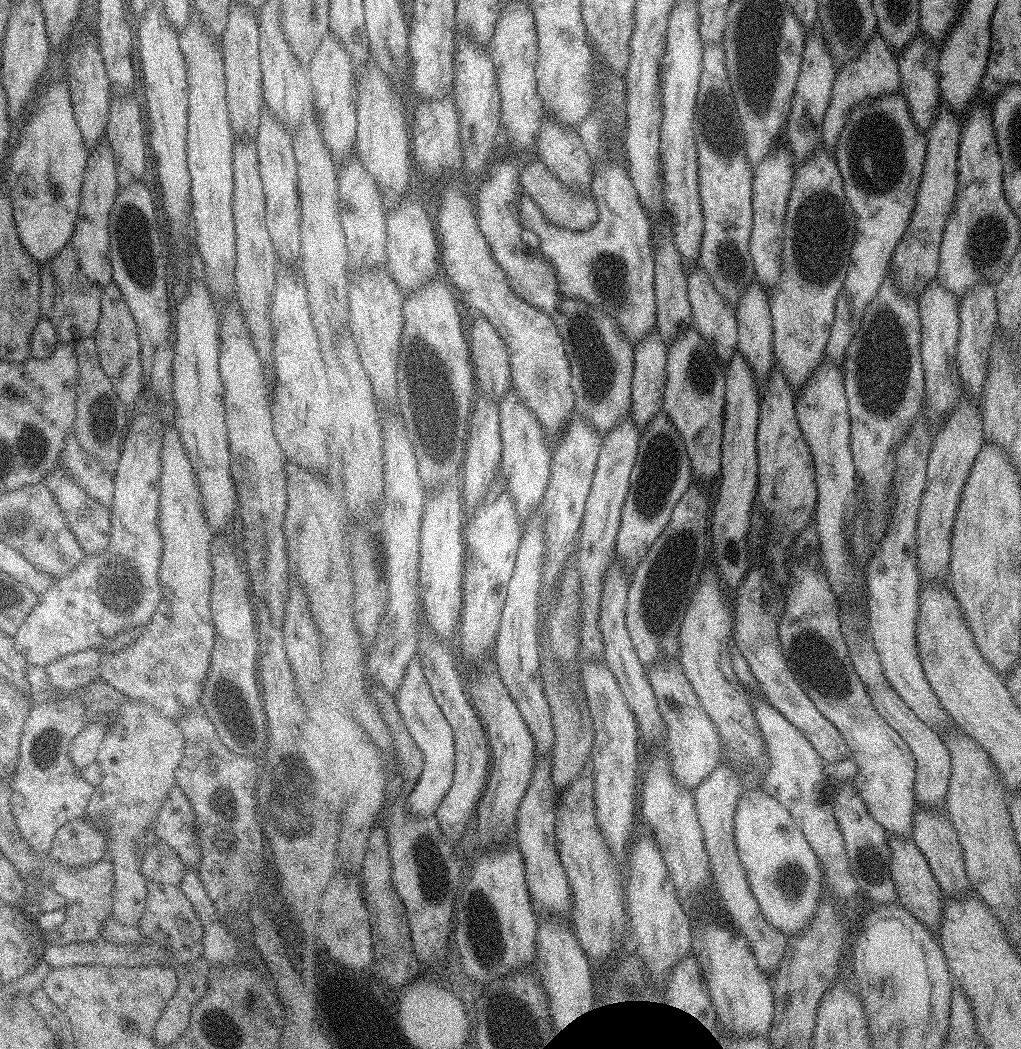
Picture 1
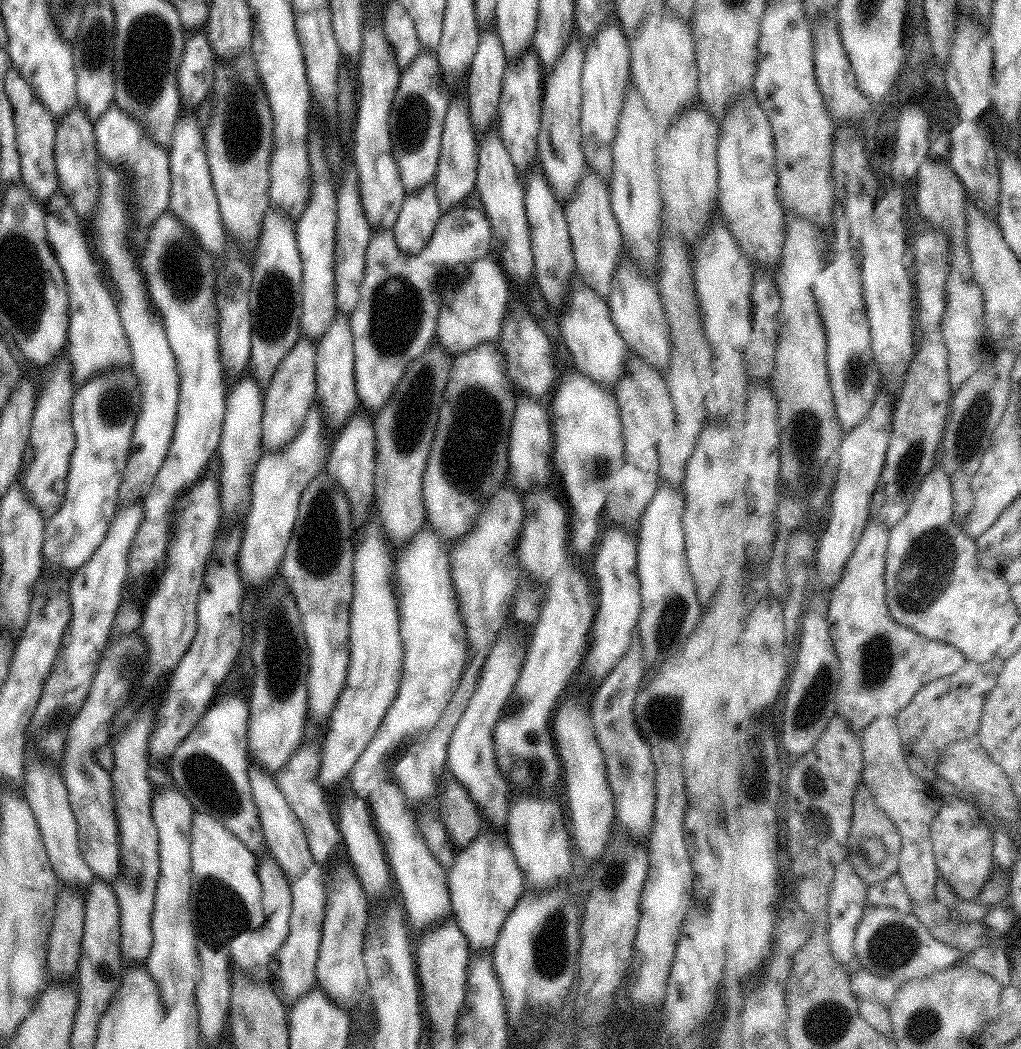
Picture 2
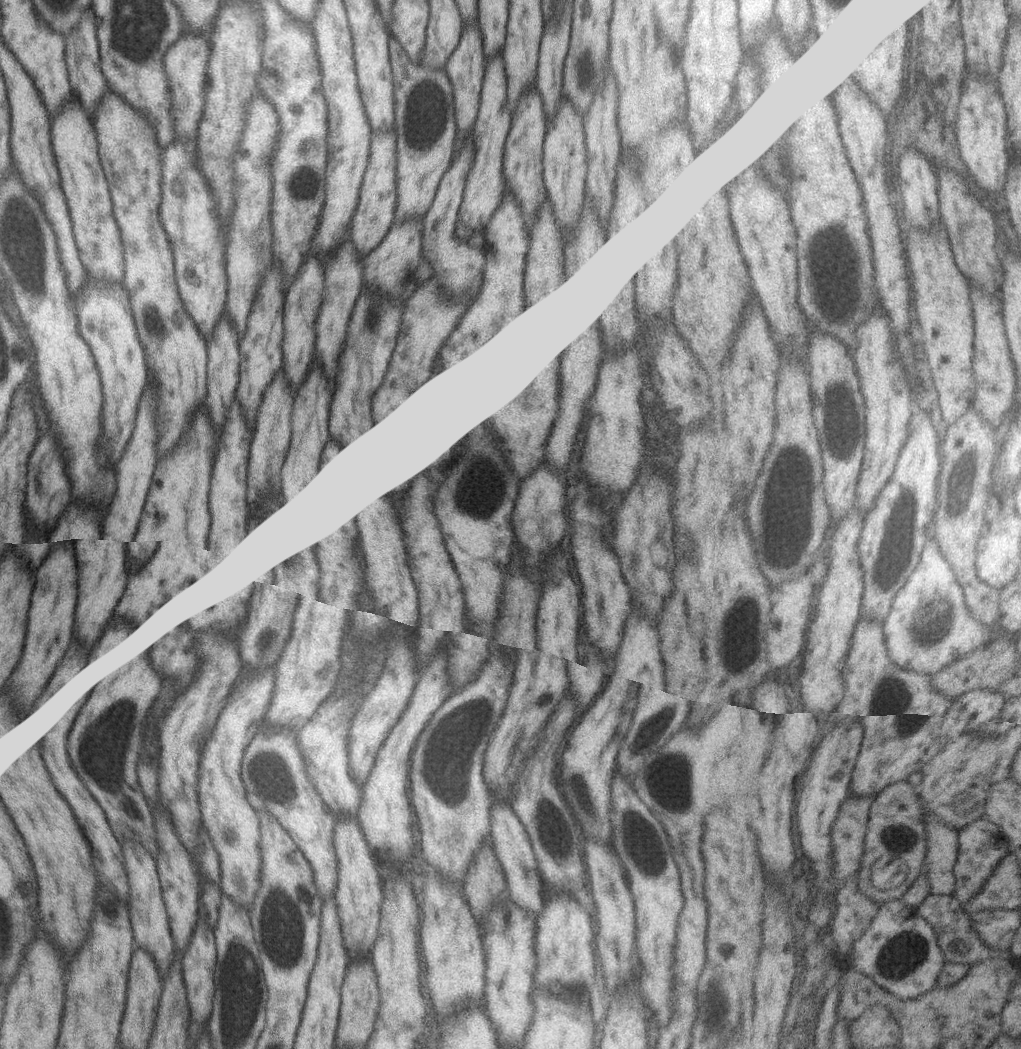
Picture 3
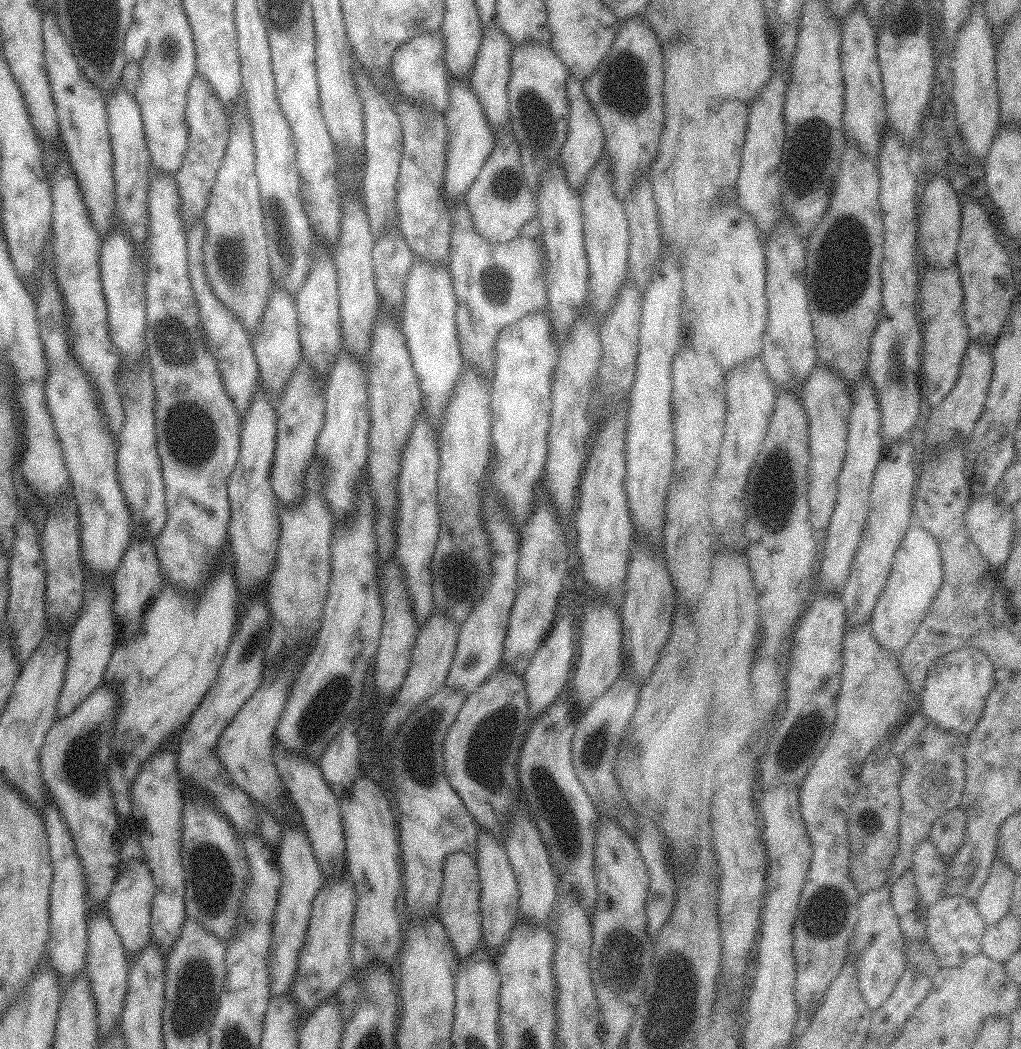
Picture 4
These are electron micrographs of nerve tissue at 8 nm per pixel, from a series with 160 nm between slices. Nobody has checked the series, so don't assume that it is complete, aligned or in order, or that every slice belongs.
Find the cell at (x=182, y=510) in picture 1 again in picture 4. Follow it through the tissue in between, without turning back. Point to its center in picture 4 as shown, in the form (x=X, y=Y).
(x=875, y=691)

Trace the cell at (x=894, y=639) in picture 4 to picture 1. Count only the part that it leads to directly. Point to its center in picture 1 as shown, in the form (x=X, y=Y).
(x=104, y=594)

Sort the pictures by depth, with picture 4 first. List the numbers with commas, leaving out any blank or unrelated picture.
4, 3, 2, 1

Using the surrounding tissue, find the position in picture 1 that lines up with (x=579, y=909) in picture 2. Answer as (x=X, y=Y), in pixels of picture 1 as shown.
(x=461, y=932)

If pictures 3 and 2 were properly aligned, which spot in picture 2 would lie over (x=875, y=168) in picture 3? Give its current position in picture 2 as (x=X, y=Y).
(x=872, y=184)

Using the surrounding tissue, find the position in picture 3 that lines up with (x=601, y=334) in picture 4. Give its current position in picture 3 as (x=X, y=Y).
(x=601, y=371)

